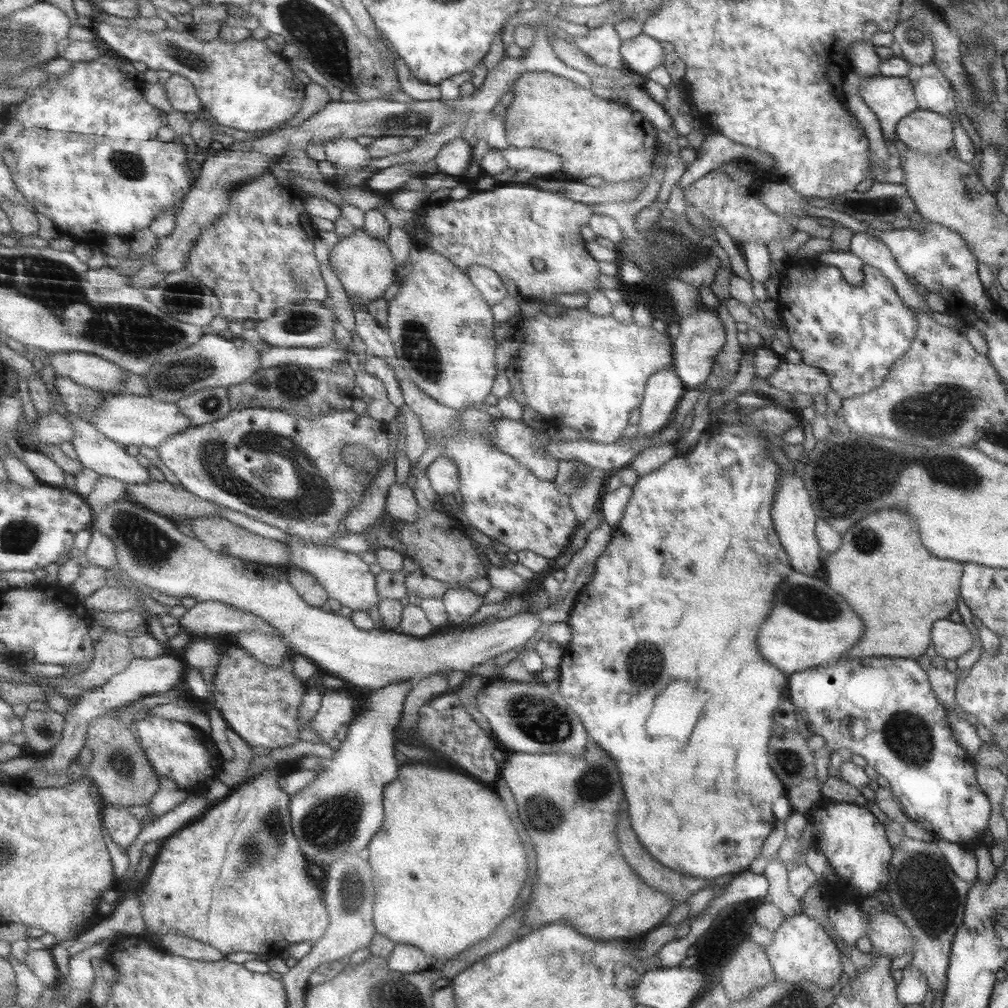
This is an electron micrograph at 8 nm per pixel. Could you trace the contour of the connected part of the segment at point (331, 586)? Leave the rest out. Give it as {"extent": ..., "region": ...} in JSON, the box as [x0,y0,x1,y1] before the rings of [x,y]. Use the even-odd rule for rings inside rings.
{"extent":[286,539,383,612],"region":[[[289,539],[286,543],[291,548],[291,561],[287,568],[289,570],[303,568],[303,570],[317,576],[329,590],[331,597],[339,599],[342,605],[352,607],[354,612],[368,611],[372,606],[379,607],[383,601],[378,586],[379,577],[370,570],[370,564],[362,556],[334,545],[304,543],[299,539]]]}

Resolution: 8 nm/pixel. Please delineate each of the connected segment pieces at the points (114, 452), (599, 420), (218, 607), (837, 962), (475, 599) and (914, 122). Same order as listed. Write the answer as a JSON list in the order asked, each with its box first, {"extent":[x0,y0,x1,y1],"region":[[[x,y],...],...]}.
[{"extent":[55,394,152,485],"region":[[[59,394],[59,400],[55,401],[55,406],[59,406],[60,412],[68,415],[74,422],[77,428],[77,433],[73,443],[76,445],[77,451],[80,455],[80,460],[87,466],[87,468],[93,468],[100,472],[100,474],[106,476],[113,476],[118,480],[123,480],[128,485],[145,483],[152,480],[150,476],[150,470],[144,464],[140,464],[140,460],[136,456],[128,453],[126,445],[116,442],[113,438],[110,438],[107,434],[104,434],[100,428],[98,428],[92,420],[86,420],[75,416],[71,410],[67,410],[67,404],[63,402],[63,396]]]},{"extent":[515,307,673,442],"region":[[[586,307],[567,309],[555,318],[540,312],[530,321],[525,318],[519,331],[524,335],[524,343],[515,359],[522,370],[529,405],[545,414],[550,426],[569,426],[594,442],[622,441],[630,412],[642,404],[647,380],[654,372],[673,366],[673,341],[668,334],[652,327],[640,327],[635,321],[632,324],[618,322],[613,315],[594,314]]]},{"extent":[180,601,280,639],"region":[[[222,601],[199,602],[180,618],[180,626],[191,636],[221,635],[231,639],[246,631],[280,635],[279,630],[263,616],[224,604]]]},{"extent":[765,912,845,988],"region":[[[802,912],[787,917],[781,927],[774,931],[773,942],[765,953],[772,963],[775,978],[783,982],[810,981],[821,988],[832,988],[845,972],[842,954],[834,940],[822,925]]]},{"extent":[445,587,486,626],"region":[[[464,587],[450,589],[445,599],[453,626],[470,626],[470,623],[465,622],[465,618],[474,616],[486,604],[484,596]]]},{"extent":[895,109,954,154],"region":[[[916,109],[895,126],[895,134],[910,149],[922,154],[946,154],[954,144],[953,121],[944,114]]]}]

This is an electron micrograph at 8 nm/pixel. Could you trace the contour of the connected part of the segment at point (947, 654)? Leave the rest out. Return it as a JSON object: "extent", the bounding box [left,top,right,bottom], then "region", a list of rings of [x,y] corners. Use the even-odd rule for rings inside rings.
{"extent":[931,618,974,660],"region":[[[948,618],[934,622],[931,642],[942,658],[957,660],[974,646],[974,637],[965,622],[958,623]]]}

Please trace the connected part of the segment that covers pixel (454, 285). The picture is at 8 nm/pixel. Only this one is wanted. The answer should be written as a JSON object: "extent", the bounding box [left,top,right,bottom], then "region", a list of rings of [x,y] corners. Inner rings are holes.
{"extent":[388,246,501,410],"region":[[[414,246],[410,259],[402,269],[406,274],[404,291],[390,302],[388,329],[394,339],[398,357],[422,390],[438,402],[458,410],[473,404],[482,404],[493,394],[501,372],[498,372],[498,346],[496,340],[495,312],[486,296],[476,287],[469,273],[458,267],[454,260],[446,258],[424,246]]]}

